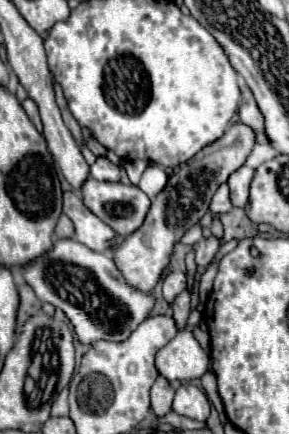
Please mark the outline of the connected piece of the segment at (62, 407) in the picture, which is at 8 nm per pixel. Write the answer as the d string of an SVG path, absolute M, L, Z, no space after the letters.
M64 389L52 403L52 417L60 417L60 415L68 415L68 389Z

